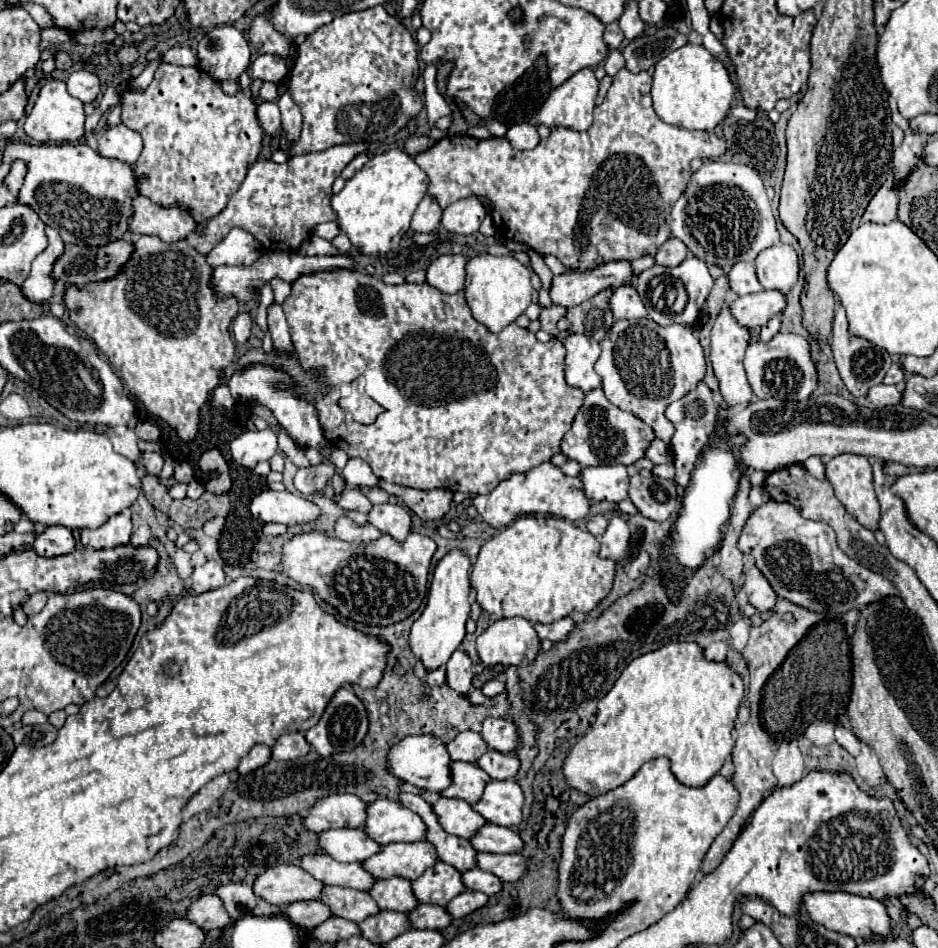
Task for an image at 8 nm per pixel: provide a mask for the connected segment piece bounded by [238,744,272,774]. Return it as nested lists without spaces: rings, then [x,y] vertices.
[[[264,744],[254,746],[254,748],[240,760],[238,772],[240,772],[240,774],[248,774],[248,772],[252,772],[252,770],[258,770],[260,766],[264,766],[264,762],[270,760],[270,754],[272,754],[272,752],[270,752],[268,746],[264,746]]]

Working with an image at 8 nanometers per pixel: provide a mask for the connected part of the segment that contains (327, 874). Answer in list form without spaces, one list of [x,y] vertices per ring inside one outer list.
[[[328,854],[304,856],[300,866],[324,884],[348,886],[356,890],[370,890],[372,884],[376,882],[376,878],[372,878],[372,874],[368,874],[368,870],[364,870],[360,862],[344,864],[344,862],[336,862]]]

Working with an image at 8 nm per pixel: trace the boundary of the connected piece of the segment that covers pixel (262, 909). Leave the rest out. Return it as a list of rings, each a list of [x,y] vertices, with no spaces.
[[[262,898],[258,900],[258,906],[252,910],[252,914],[254,914],[254,916],[274,916],[274,914],[280,914],[280,912],[282,912],[282,908],[280,908],[280,906],[268,904],[268,902],[264,902]]]

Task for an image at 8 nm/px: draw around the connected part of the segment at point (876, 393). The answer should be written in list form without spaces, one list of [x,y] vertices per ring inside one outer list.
[[[878,384],[872,386],[866,394],[866,400],[876,406],[876,408],[884,408],[884,406],[892,406],[898,404],[902,400],[902,392],[898,390],[898,386],[886,386],[886,384]]]

